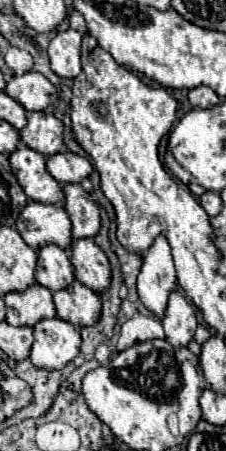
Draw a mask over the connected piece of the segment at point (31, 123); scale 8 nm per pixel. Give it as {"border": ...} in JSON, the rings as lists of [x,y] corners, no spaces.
{"border":[[[29,112],[27,126],[21,130],[21,140],[33,150],[53,156],[63,148],[63,122],[53,114]]]}

